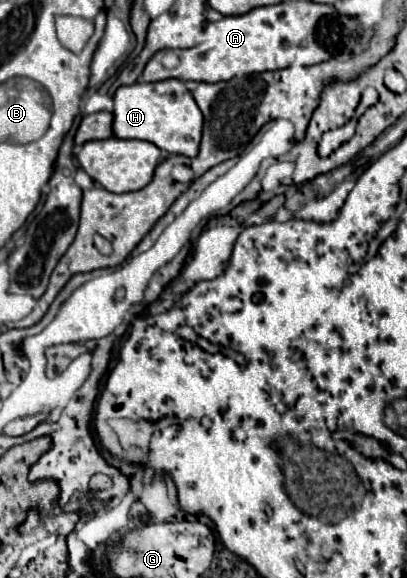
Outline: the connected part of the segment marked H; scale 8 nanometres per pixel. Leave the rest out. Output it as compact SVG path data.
M165 79L157 83L133 83L119 87L115 93L115 111L113 111L113 133L119 139L143 139L155 143L161 151L177 153L185 157L197 157L201 131L203 131L203 113L197 107L193 95L179 79Z

